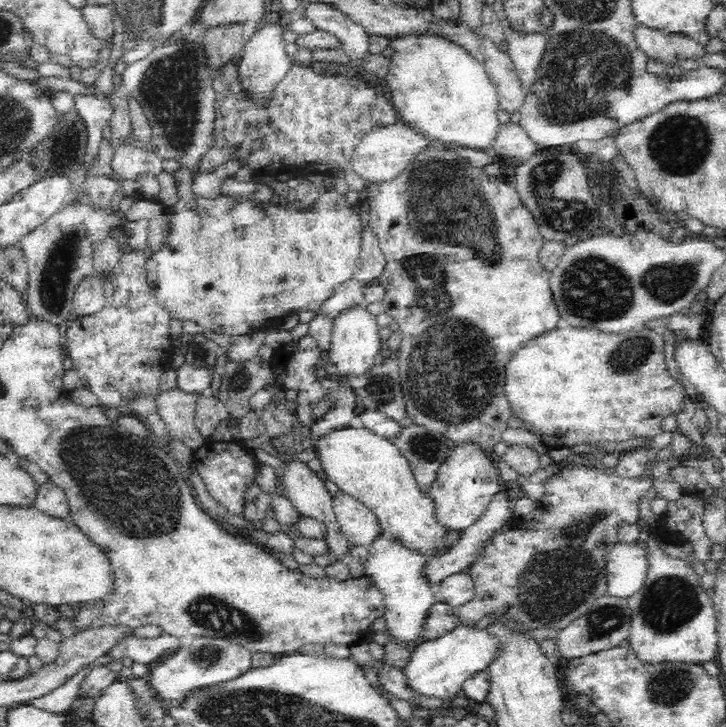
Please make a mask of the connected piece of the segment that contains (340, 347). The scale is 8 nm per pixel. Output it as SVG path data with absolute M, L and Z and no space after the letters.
M352 305L345 308L336 318L333 318L333 332L330 348L328 350L328 360L326 368L329 374L338 374L341 376L360 376L364 374L372 365L374 365L374 356L381 352L380 344L380 326L376 323L376 315L368 311L367 305Z

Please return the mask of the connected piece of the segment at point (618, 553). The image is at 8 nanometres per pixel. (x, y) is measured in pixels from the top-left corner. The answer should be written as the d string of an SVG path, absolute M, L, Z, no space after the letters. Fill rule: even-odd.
M616 544L607 554L607 594L628 600L639 592L647 579L647 558L646 548Z

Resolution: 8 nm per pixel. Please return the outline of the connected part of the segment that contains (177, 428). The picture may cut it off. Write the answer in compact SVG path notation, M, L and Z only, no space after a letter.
M176 387L154 396L155 413L162 418L168 434L196 450L205 438L195 425L195 408L198 395L184 394Z

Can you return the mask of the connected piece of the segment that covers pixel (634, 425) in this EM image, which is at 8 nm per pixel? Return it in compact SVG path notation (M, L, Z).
M636 327L628 332L620 334L606 334L596 328L556 328L556 332L548 332L538 336L526 348L522 348L512 356L506 368L505 396L512 407L512 414L518 420L522 420L525 428L537 434L549 448L568 448L579 444L597 444L600 442L624 442L624 440L634 440L634 438L654 438L656 434L662 432L662 422L664 418L678 414L678 410L684 404L686 388L672 377L668 366L666 366L666 356L664 355L664 335L661 330L650 330L650 328Z

